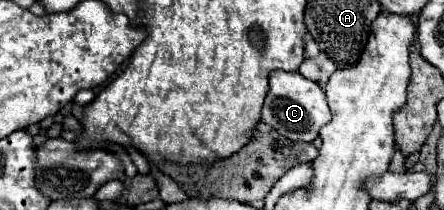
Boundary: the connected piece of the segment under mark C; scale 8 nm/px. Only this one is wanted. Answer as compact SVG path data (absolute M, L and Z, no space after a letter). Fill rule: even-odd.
M276 70L270 74L270 90L264 100L260 120L290 140L312 142L314 138L318 138L320 128L330 122L330 110L324 90L316 82L304 78L300 72Z

